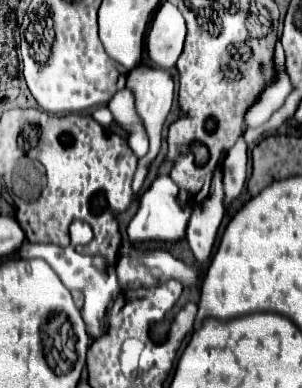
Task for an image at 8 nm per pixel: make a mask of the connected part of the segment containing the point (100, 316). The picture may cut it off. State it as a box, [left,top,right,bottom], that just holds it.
[20,241,120,339]

